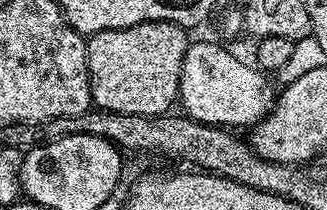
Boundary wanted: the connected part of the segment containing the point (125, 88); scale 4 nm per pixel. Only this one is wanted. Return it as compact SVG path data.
M143 21L125 29L93 33L88 43L88 79L92 84L92 104L97 110L159 117L177 104L182 63L190 37L181 26L169 21Z

